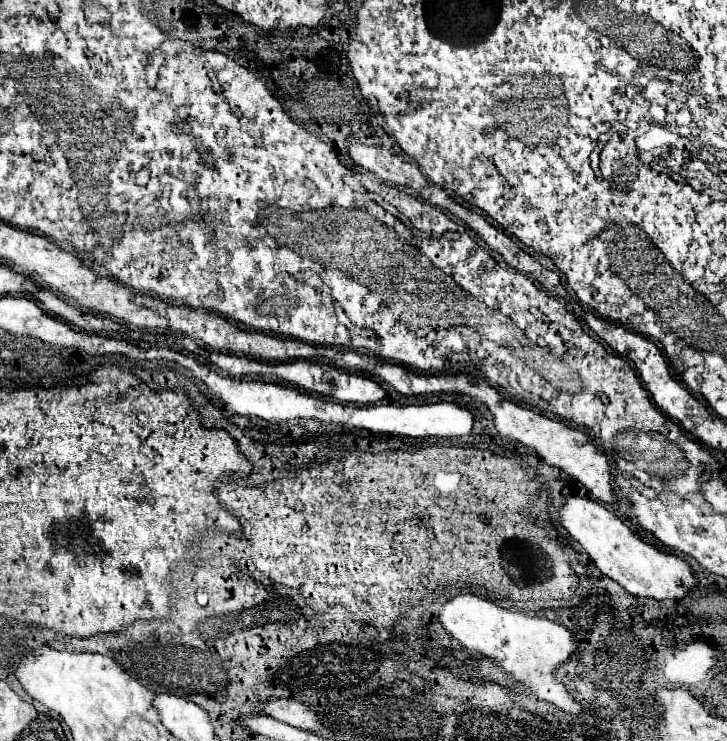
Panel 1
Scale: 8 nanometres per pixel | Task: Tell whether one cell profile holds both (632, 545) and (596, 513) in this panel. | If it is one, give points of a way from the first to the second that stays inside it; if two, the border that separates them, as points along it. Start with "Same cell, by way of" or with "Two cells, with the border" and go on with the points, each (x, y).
Same cell, by way of (604, 517)

